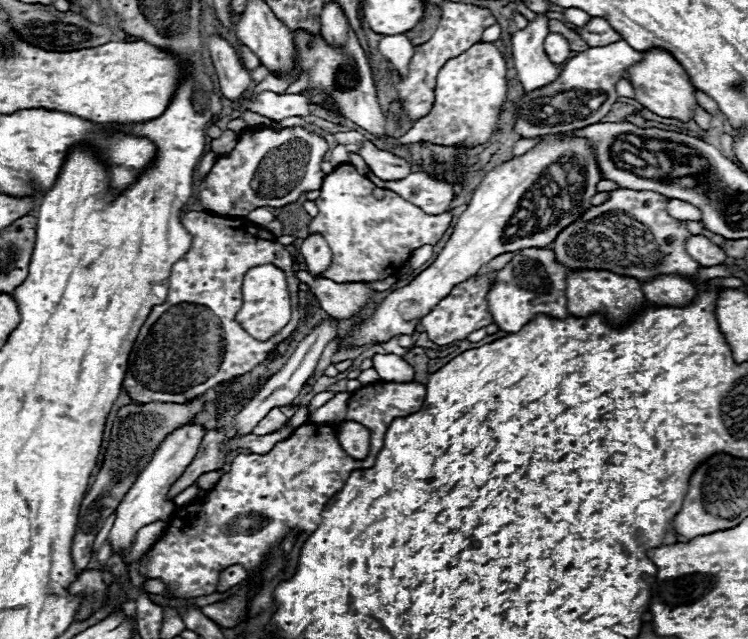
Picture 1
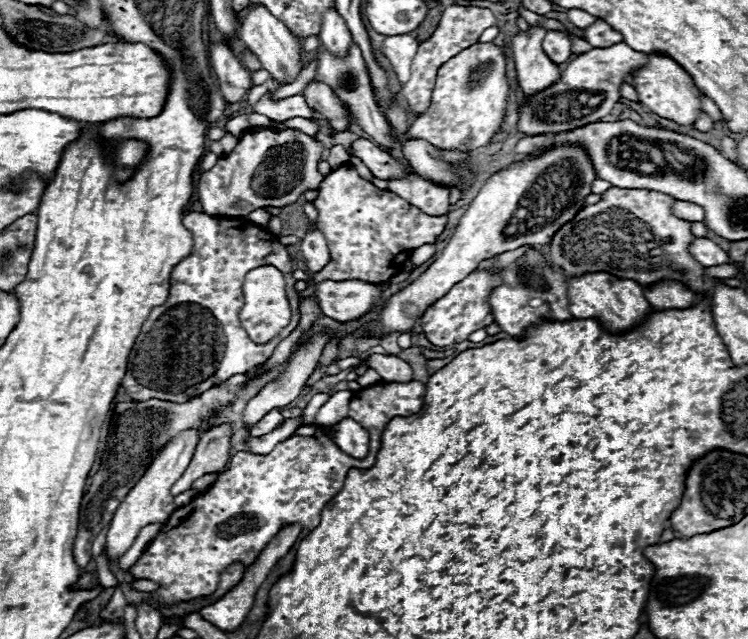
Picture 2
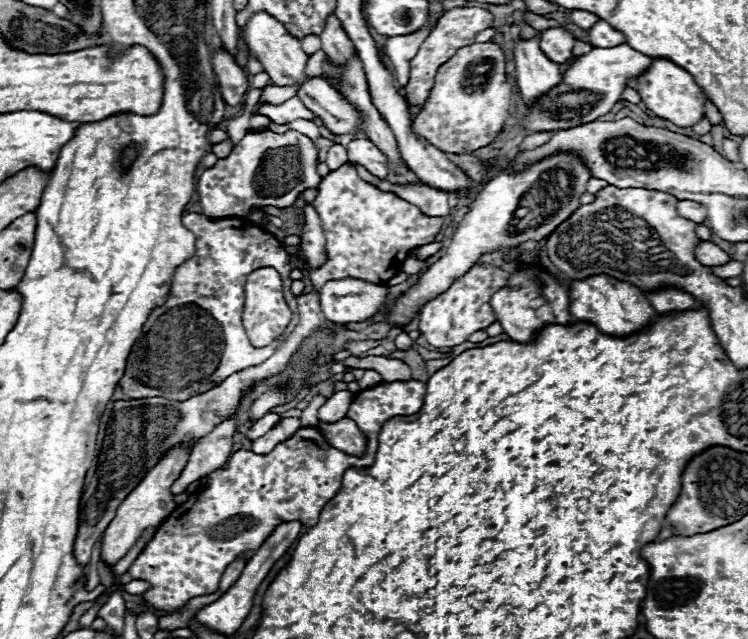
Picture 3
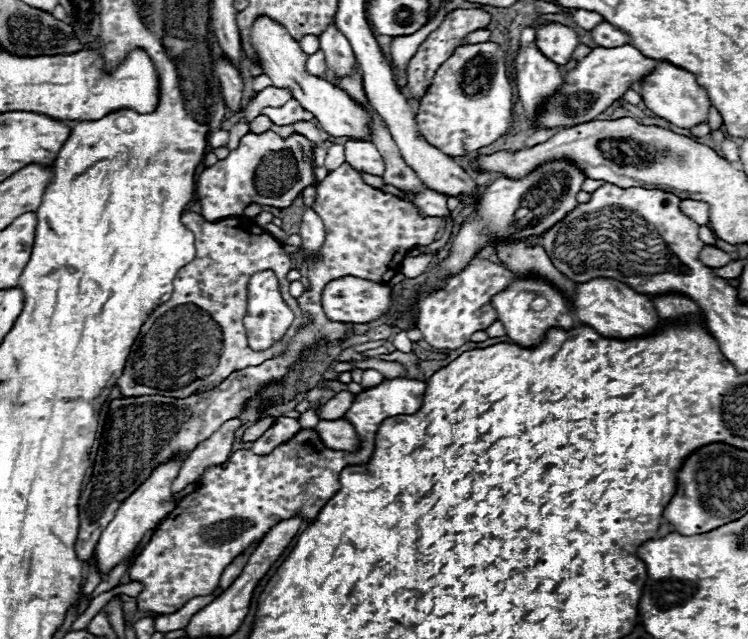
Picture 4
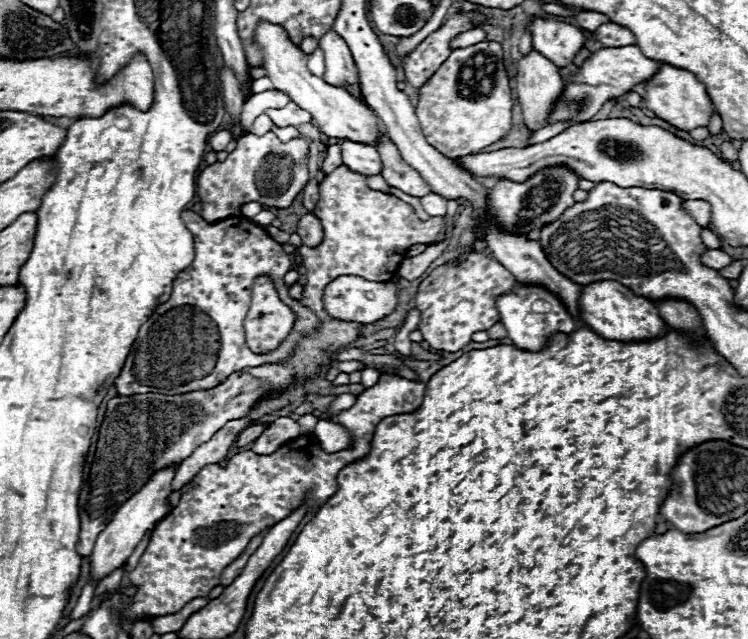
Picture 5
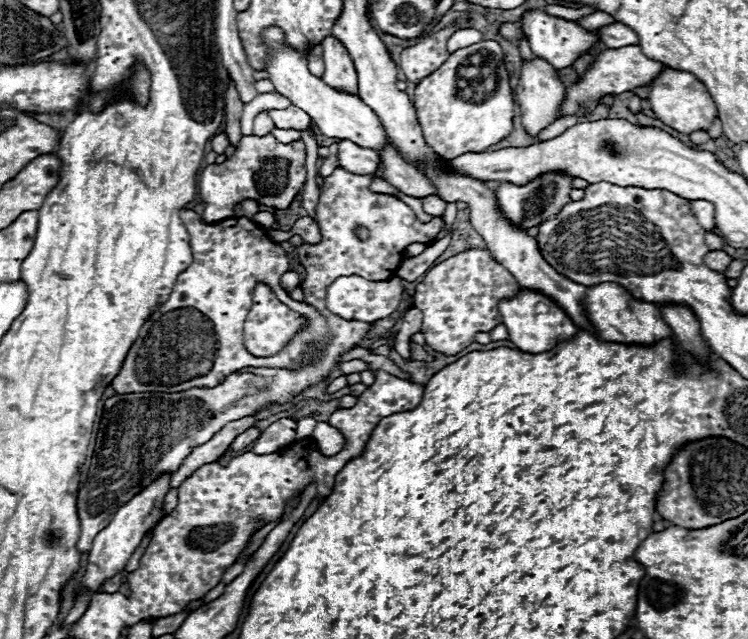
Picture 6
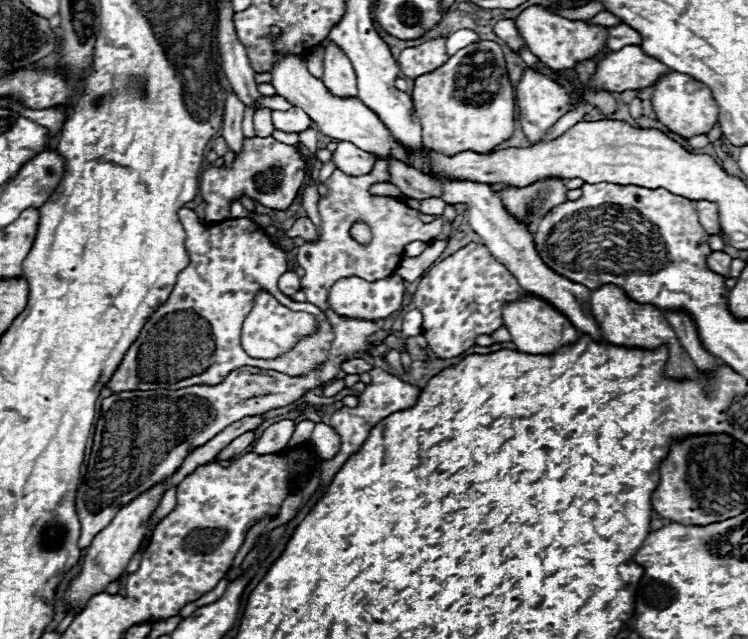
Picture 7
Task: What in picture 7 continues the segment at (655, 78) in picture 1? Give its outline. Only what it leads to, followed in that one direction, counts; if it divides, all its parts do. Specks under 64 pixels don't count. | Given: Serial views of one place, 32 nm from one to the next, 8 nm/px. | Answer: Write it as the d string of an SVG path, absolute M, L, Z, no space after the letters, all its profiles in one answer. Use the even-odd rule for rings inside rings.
M670 70L652 88L654 88L652 98L650 98L652 110L654 110L656 118L664 126L668 126L672 132L676 132L684 138L692 138L694 134L708 134L710 128L716 124L718 104L714 102L710 90L702 82L694 80L690 74Z

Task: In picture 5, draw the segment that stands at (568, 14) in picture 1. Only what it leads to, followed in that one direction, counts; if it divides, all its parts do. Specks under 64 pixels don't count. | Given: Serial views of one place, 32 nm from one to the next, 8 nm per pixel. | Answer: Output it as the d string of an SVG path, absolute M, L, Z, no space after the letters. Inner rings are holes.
M580 10L578 14L576 14L576 24L580 26L580 28L584 28L584 30L596 30L600 24L604 24L604 22L610 22L606 16L602 16L600 12L586 12L586 10Z

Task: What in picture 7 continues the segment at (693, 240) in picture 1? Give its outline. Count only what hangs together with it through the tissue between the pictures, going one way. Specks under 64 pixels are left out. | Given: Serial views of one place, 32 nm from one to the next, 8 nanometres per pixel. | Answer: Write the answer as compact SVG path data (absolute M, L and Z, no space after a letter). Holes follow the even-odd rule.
M712 252L712 254L706 258L708 268L710 268L712 272L716 272L716 274L726 276L726 278L728 278L728 274L730 274L730 262L732 262L732 258L730 258L726 252Z

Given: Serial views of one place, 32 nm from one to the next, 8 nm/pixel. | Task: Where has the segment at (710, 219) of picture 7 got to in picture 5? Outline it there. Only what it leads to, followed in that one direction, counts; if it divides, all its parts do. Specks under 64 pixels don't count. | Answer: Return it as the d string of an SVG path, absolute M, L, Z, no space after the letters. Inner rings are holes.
M686 200L684 202L684 208L686 212L690 212L690 216L694 216L694 220L704 226L704 228L710 228L710 214L712 214L712 208L708 202L704 200Z

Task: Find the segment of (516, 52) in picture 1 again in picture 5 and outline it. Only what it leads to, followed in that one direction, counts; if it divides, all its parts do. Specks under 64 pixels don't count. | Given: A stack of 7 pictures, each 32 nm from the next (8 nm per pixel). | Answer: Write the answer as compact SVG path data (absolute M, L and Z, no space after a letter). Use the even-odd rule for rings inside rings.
M530 48L528 54L520 56L518 74L516 74L516 98L522 106L524 124L532 132L546 126L546 118L550 114L550 108L552 108L554 100L562 94L562 88L564 88L564 82L562 82L562 76L558 72L558 66L554 66L550 60L546 60L540 52L534 52L534 48Z

